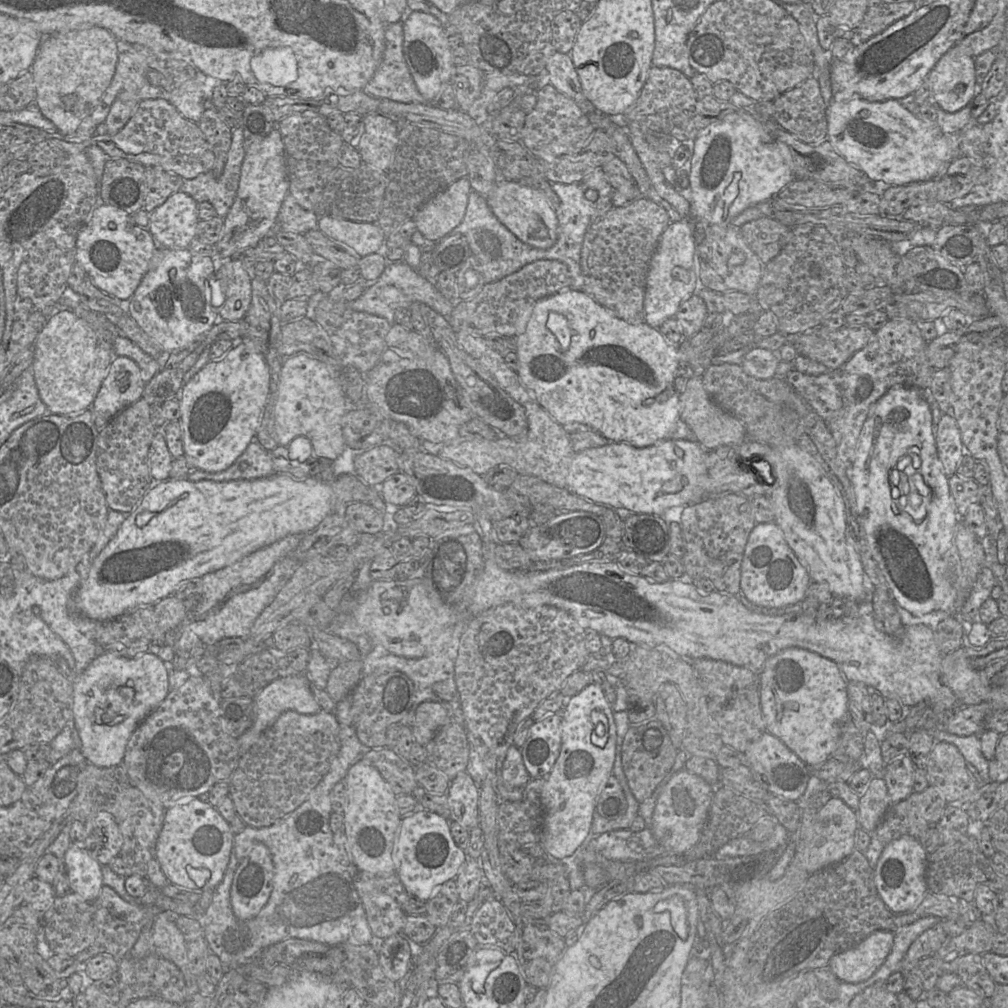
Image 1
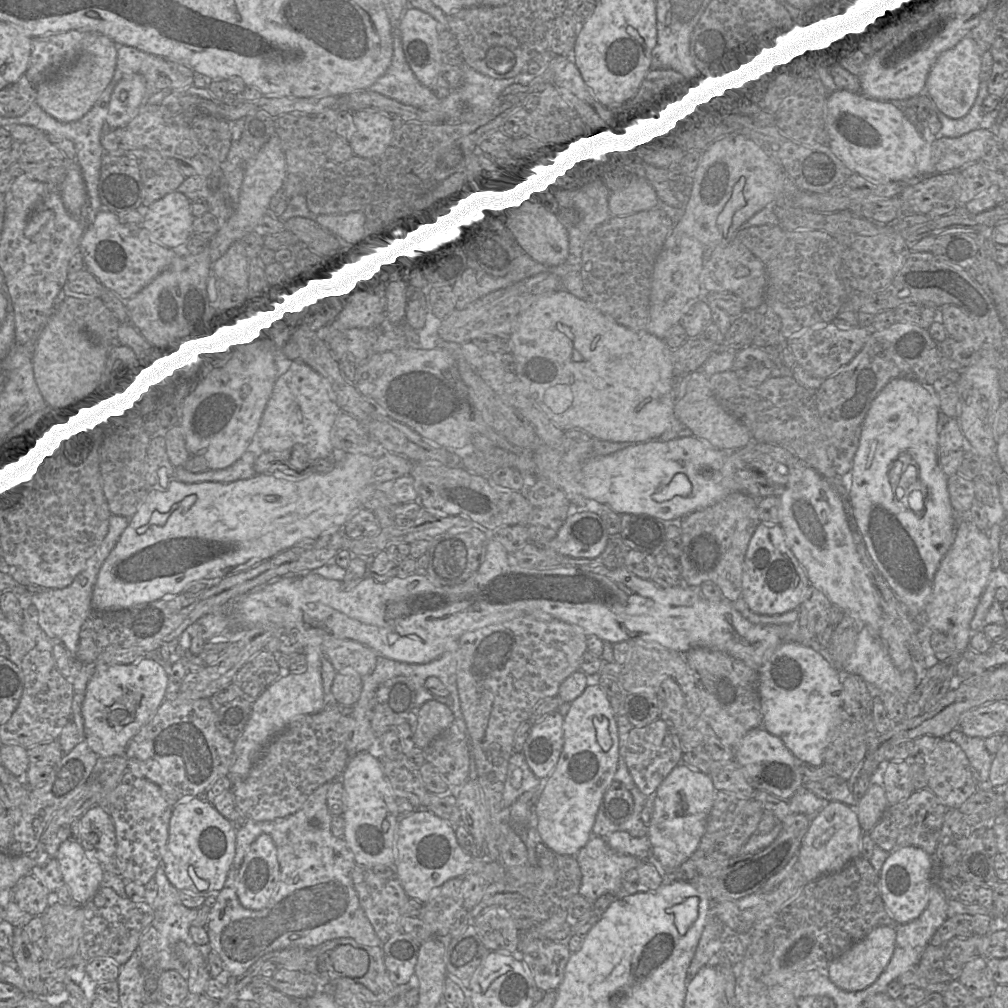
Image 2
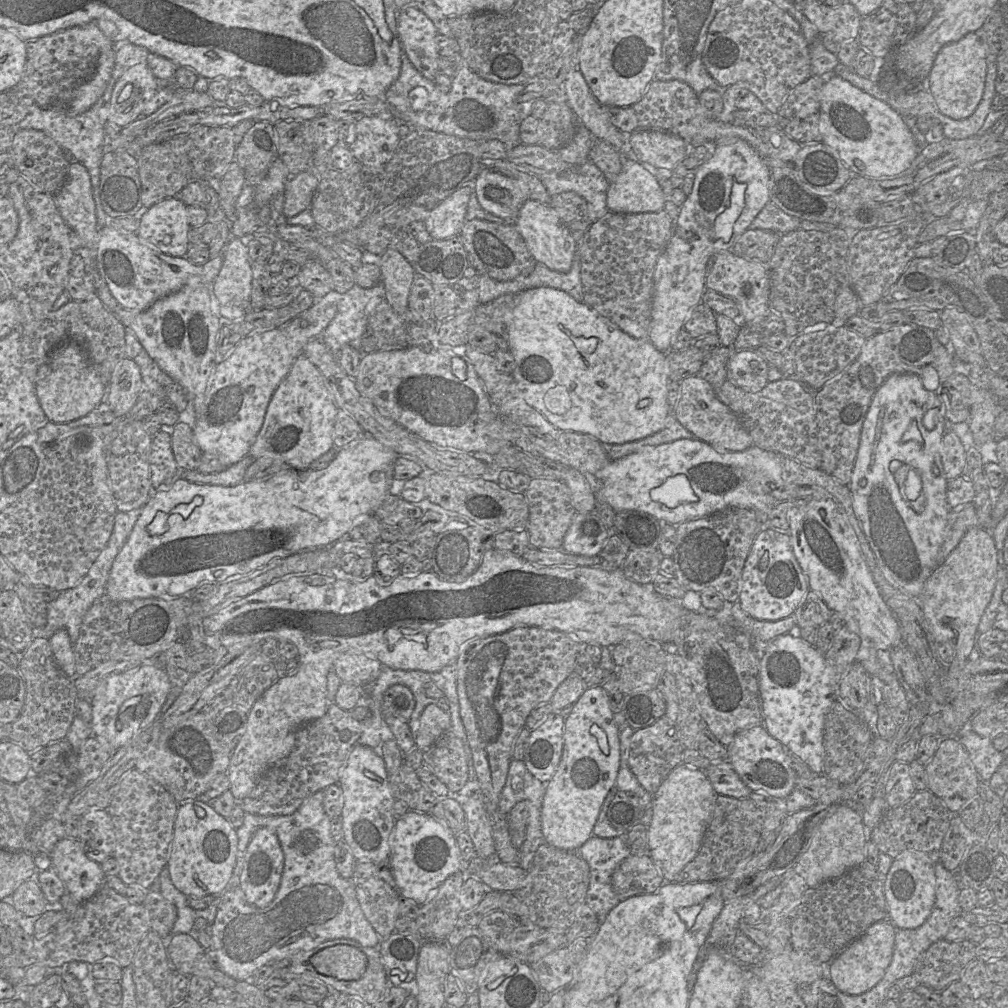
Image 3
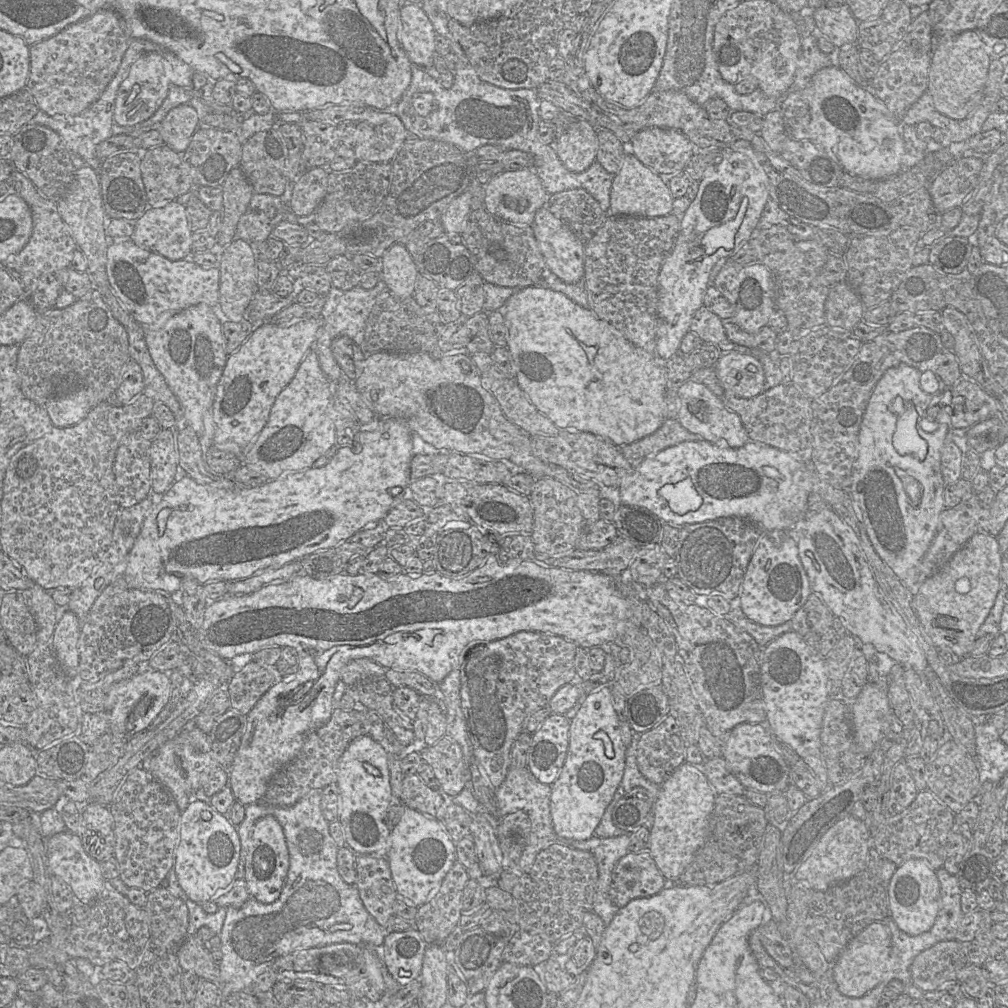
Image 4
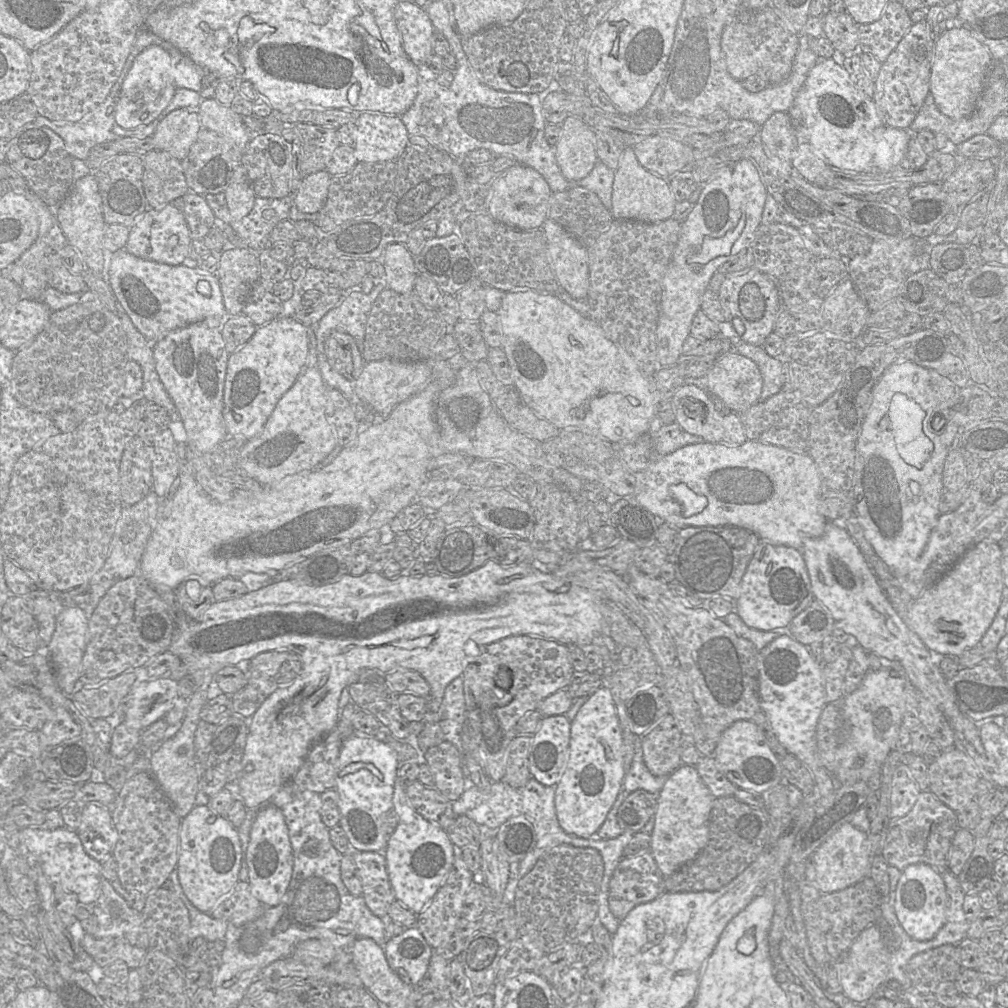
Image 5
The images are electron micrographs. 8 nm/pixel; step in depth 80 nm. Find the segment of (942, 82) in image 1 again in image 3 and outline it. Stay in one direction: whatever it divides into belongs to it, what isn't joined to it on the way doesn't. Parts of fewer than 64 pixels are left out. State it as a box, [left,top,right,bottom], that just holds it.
[926,32,987,120]

